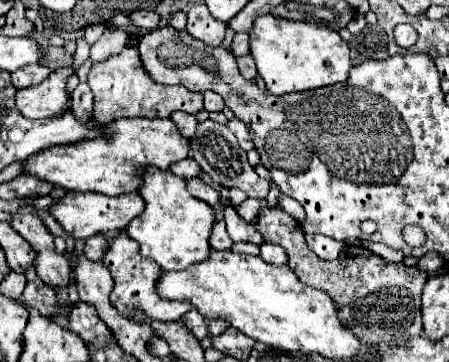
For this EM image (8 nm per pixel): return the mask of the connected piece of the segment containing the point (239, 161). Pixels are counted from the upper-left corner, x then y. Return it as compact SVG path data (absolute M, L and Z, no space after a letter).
M203 121L197 125L197 133L191 139L191 153L189 157L193 157L201 169L221 187L237 187L241 191L245 191L251 199L259 199L265 201L267 193L269 193L269 181L261 179L253 167L247 161L247 153L239 147L235 135L231 135L231 131L227 129L227 125L219 125L215 121Z

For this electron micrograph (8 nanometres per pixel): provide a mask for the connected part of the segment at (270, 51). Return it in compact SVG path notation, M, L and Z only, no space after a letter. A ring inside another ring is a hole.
M261 15L255 19L249 31L249 47L257 63L257 71L273 95L333 85L345 81L351 69L349 45L339 37L337 31L327 27L323 29L313 23Z

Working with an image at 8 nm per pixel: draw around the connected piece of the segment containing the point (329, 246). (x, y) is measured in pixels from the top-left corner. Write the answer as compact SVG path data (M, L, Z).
M305 235L307 245L315 251L315 255L323 261L333 261L339 257L339 251L345 247L343 241L335 241L325 235Z

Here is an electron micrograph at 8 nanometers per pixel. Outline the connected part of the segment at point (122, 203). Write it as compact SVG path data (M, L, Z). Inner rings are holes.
M67 191L63 199L59 199L57 203L53 203L47 209L55 221L65 229L67 235L75 237L75 239L89 239L97 233L107 233L107 231L119 231L125 225L129 225L129 221L137 215L143 213L143 199L139 199L137 193L123 193L117 197L107 197L101 193L81 193L81 191Z

